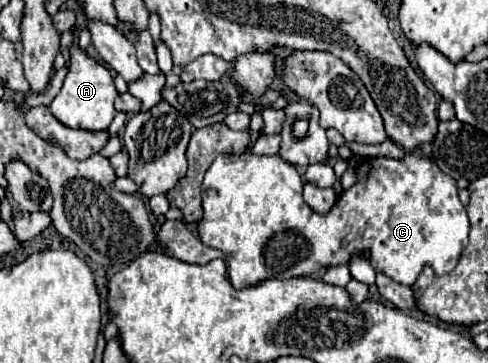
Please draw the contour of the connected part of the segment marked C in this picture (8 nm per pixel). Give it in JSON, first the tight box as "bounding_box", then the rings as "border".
{"bounding_box":[198,152,470,290],"border":[[[244,152],[244,154],[220,154],[216,156],[216,160],[212,162],[212,166],[206,170],[204,182],[202,182],[202,208],[204,208],[204,216],[198,222],[198,238],[202,240],[202,244],[210,246],[210,248],[218,248],[226,254],[228,260],[228,278],[230,284],[236,290],[242,290],[246,286],[256,286],[264,280],[270,278],[278,278],[278,280],[286,280],[286,278],[296,278],[296,276],[304,276],[304,274],[312,274],[312,276],[322,276],[326,272],[328,266],[338,266],[338,264],[346,264],[348,258],[352,254],[360,254],[364,258],[368,258],[372,262],[372,266],[380,272],[384,272],[386,276],[390,276],[392,280],[404,284],[404,286],[412,286],[418,278],[418,274],[422,272],[422,268],[426,264],[430,264],[434,268],[436,274],[448,274],[454,270],[454,266],[460,260],[460,254],[464,250],[464,246],[468,244],[468,230],[470,230],[470,222],[466,216],[466,208],[462,206],[462,202],[458,200],[458,188],[456,188],[456,180],[450,178],[448,174],[444,174],[434,162],[430,162],[426,156],[418,156],[414,152],[406,154],[404,160],[392,160],[392,158],[366,158],[358,170],[360,174],[360,182],[356,186],[352,186],[350,190],[344,190],[340,194],[340,198],[336,200],[334,208],[328,214],[316,214],[312,212],[306,202],[303,200],[303,178],[296,168],[290,162],[284,162],[278,156],[256,156]]]}

